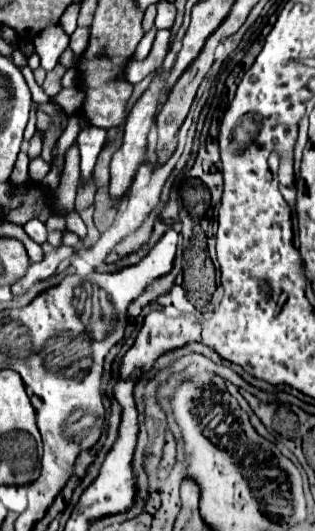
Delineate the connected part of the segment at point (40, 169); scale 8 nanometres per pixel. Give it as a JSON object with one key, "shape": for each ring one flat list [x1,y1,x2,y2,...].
{"shape":[[39,157,39,159,33,159,33,161,29,163,29,177,31,177,33,181,41,183,41,179,47,175,49,169,51,169,51,165,45,163,41,157]]}

